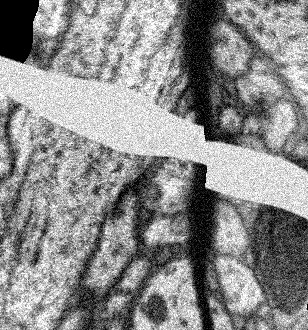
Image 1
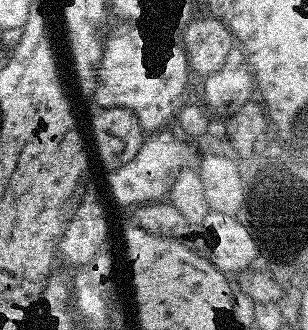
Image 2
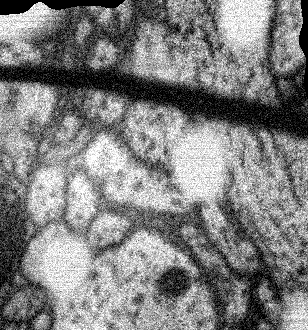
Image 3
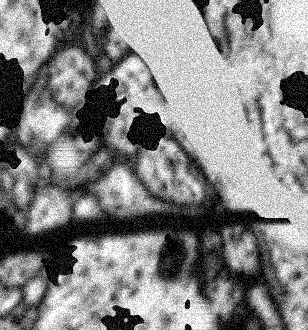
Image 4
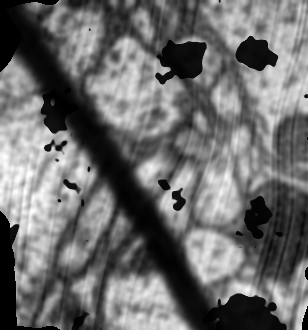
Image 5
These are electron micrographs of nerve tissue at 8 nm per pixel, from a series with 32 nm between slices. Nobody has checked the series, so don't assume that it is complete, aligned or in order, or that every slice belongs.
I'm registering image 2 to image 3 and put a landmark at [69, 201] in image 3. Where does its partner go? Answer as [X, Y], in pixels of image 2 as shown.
[199, 192]

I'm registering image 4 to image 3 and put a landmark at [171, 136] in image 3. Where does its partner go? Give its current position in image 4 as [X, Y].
[179, 177]

